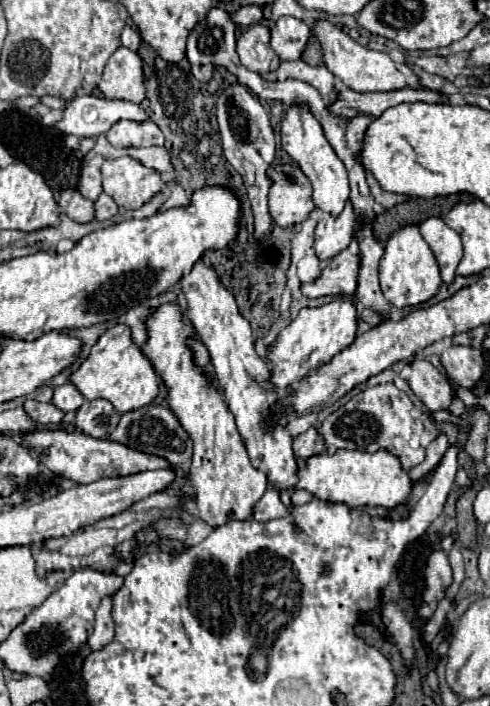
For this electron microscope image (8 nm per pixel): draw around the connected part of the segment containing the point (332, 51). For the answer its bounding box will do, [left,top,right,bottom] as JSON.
[314,21,420,93]

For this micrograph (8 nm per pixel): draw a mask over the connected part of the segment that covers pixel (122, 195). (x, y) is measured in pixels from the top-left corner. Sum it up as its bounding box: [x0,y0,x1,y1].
[102,157,166,209]

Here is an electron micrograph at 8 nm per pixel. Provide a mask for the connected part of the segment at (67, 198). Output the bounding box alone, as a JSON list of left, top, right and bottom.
[60,189,94,223]

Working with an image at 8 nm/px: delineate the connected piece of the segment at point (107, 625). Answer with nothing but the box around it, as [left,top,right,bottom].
[88,595,114,649]

